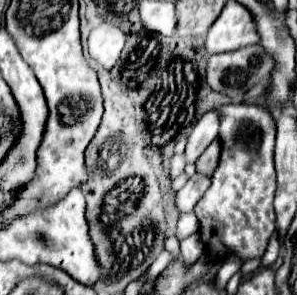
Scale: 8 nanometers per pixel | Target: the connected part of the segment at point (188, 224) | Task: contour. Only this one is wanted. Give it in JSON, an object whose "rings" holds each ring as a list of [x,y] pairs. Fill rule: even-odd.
{"rings":[[[192,211],[182,215],[179,218],[175,235],[178,237],[179,241],[182,241],[198,230],[199,222],[194,212]]]}

